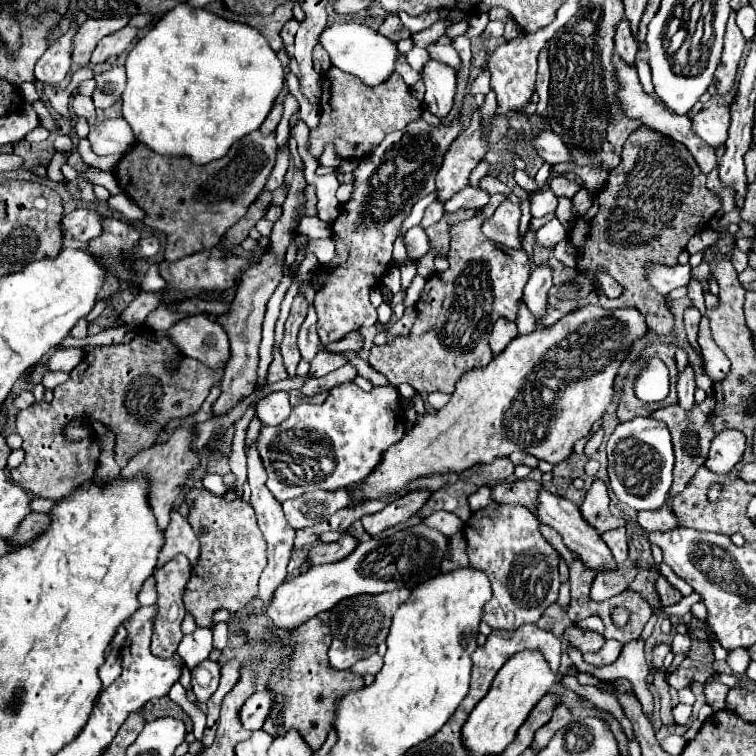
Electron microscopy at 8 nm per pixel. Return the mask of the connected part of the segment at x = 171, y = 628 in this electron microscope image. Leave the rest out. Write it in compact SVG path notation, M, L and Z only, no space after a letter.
M179 554L175 559L166 563L159 571L154 572L157 589L157 615L153 621L153 637L151 637L151 653L167 659L177 651L177 643L183 639L181 633L181 621L185 617L185 607L183 607L183 589L185 583L189 581L192 567L185 555Z

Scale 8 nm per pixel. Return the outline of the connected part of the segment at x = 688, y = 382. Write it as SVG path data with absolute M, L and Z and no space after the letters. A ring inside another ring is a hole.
M691 365L685 367L685 371L679 371L677 375L677 397L679 397L679 405L685 407L689 411L689 407L695 405L695 399L693 399L693 391L695 391L695 371Z

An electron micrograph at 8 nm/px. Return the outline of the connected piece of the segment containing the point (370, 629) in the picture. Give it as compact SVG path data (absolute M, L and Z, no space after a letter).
M397 589L385 595L357 595L353 599L345 599L345 603L337 603L331 611L329 629L333 635L333 643L329 649L329 663L335 669L353 667L363 655L377 653L377 645L387 639L387 631L391 627L393 613L401 603L409 599L409 589Z

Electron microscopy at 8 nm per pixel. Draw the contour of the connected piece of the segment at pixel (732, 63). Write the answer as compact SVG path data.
M735 11L729 17L727 31L725 31L725 47L721 55L721 63L715 71L715 81L717 81L717 95L727 95L733 89L735 75L739 69L741 55L745 51L745 37L741 35L737 23L735 23Z

